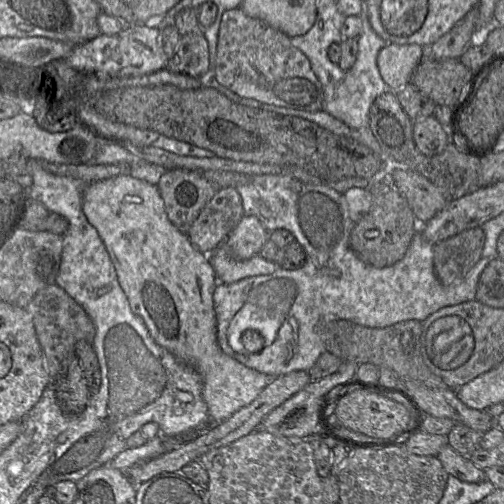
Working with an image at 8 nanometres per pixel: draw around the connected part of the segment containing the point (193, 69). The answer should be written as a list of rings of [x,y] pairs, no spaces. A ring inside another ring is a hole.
[[[203,33],[181,36],[166,68],[197,78],[208,72],[211,69],[211,62],[208,42]]]

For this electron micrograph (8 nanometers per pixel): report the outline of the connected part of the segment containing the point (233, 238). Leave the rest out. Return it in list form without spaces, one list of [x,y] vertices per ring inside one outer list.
[[[244,215],[224,242],[234,257],[245,260],[259,254],[268,236],[269,231],[256,216]]]

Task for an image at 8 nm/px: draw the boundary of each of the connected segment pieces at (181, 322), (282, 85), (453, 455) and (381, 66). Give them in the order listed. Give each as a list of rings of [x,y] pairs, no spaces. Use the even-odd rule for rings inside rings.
[[[128,173],[87,183],[83,190],[82,210],[105,245],[133,313],[143,319],[150,335],[159,345],[194,367],[201,375],[210,423],[222,423],[254,401],[272,377],[246,367],[220,349],[213,302],[213,291],[218,282],[215,271],[209,256],[196,249],[187,234],[171,223],[158,186]]]
[[[239,7],[228,9],[222,15],[212,70],[221,85],[239,96],[310,112],[323,110],[323,88],[307,56],[291,43],[287,34],[248,16]]]
[[[448,444],[439,451],[437,459],[450,476],[460,481],[481,483],[486,480],[484,470],[474,466],[468,456],[457,453]]]
[[[388,43],[377,57],[377,66],[384,82],[397,92],[410,84],[419,63],[426,57],[428,47],[418,44]]]

